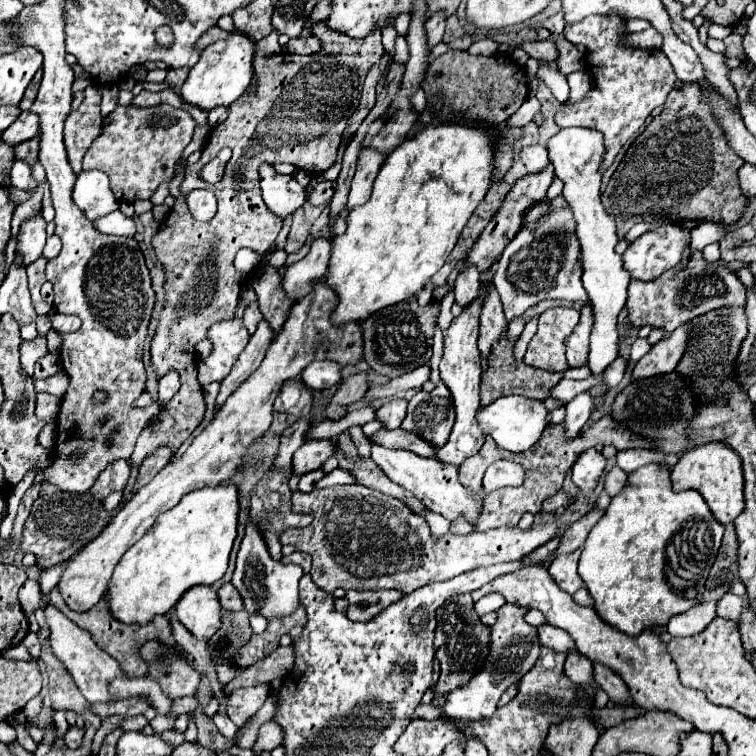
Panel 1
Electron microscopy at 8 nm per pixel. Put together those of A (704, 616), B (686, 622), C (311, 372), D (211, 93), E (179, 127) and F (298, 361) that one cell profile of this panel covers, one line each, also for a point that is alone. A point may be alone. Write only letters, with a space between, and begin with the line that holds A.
A B
C
D
E
F

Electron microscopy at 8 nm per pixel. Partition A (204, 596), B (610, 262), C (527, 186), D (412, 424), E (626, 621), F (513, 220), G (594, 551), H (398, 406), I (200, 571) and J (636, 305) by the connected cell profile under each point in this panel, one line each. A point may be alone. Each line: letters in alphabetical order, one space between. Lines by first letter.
A
B
C F
D
E G
H
I
J

